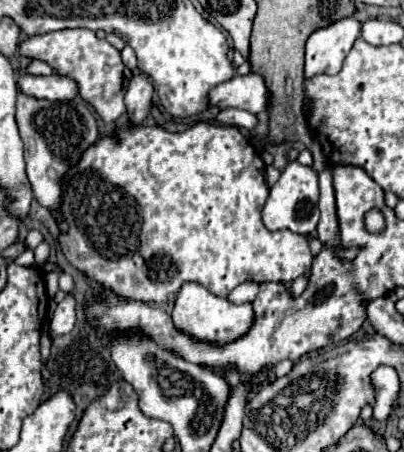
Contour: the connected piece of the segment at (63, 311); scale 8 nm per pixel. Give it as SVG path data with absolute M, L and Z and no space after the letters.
M67 294L65 300L59 302L55 308L55 314L53 314L51 324L49 324L49 336L57 338L57 336L63 336L65 332L71 332L75 326L75 320L77 320L75 298Z

